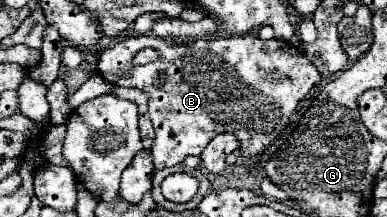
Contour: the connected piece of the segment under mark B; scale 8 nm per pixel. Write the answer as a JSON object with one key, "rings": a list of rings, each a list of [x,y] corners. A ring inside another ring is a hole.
{"rings":[[[147,35],[127,37],[125,41],[117,43],[113,49],[101,51],[97,69],[103,75],[103,79],[113,83],[113,85],[137,87],[137,89],[147,93],[149,115],[151,115],[151,123],[155,127],[155,139],[153,139],[153,147],[151,147],[155,169],[173,167],[173,165],[181,163],[187,155],[201,155],[201,151],[207,147],[207,143],[223,131],[235,133],[235,137],[241,143],[241,151],[245,155],[263,153],[263,149],[267,149],[285,131],[289,117],[295,111],[297,103],[321,79],[319,71],[291,43],[281,41],[281,39],[261,41],[253,35],[195,39],[195,41],[193,39],[157,39],[157,37],[147,37]],[[143,47],[153,47],[153,49],[157,47],[161,59],[147,63],[147,65],[141,65],[141,67],[133,67],[131,59]],[[159,71],[167,73],[169,79],[163,87],[153,89],[153,77]],[[279,75],[289,77],[291,81],[277,81]]]}

